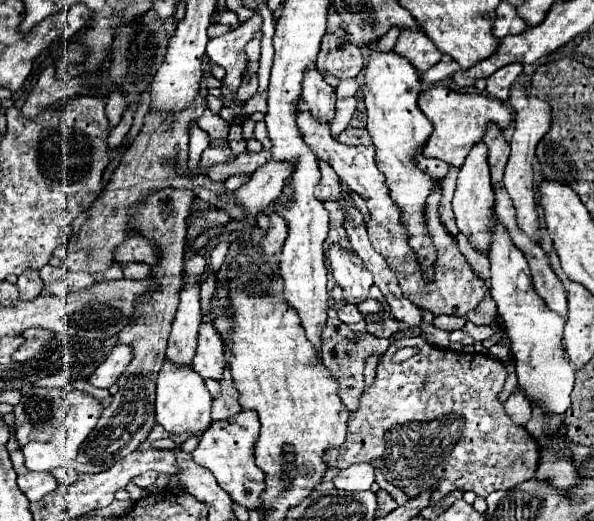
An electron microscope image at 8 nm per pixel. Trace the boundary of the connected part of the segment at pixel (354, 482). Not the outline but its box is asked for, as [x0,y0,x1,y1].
[333,463,375,490]

